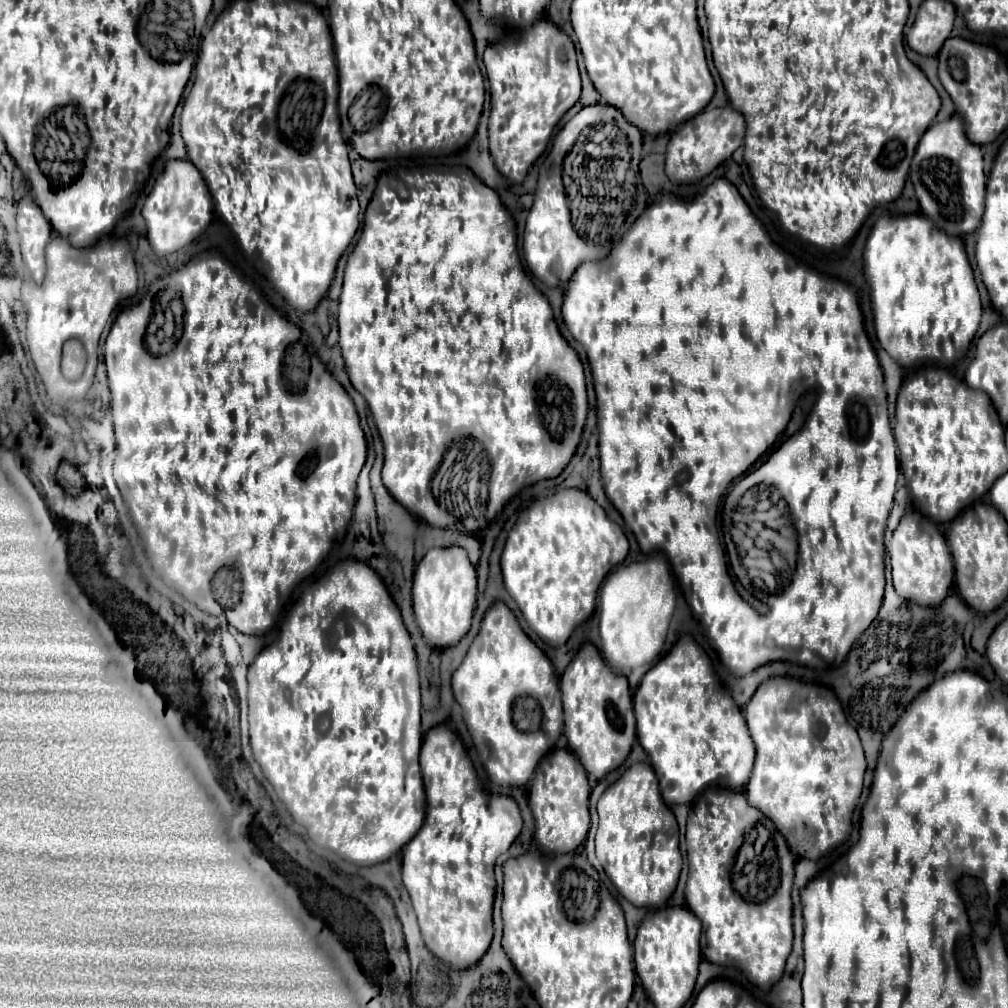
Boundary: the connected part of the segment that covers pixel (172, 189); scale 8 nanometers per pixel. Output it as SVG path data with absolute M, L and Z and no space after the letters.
M186 158L168 160L162 174L156 178L152 192L146 196L142 216L148 228L148 242L158 256L168 256L190 244L212 218L212 196L198 168Z

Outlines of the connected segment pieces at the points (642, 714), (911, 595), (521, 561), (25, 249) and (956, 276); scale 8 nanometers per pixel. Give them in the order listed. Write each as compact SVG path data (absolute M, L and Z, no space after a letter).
M684 634L674 644L674 648L644 674L640 688L634 694L634 712L638 720L638 740L650 756L652 768L660 778L658 782L662 798L668 806L692 802L696 794L700 794L706 786L714 782L730 786L734 790L746 786L756 756L754 742L746 728L746 720L728 688L724 688L724 684L716 678L710 666L710 658L690 634Z
M908 510L892 534L888 554L892 560L892 576L898 596L920 606L938 606L948 596L954 580L954 564L944 536L930 518L916 510Z
M562 488L546 498L536 500L526 514L520 514L508 534L502 552L504 586L512 600L518 604L528 626L550 646L560 646L568 640L572 630L588 620L596 606L596 594L612 566L620 564L628 554L628 540L622 528L612 522L604 508L580 488Z
M26 194L18 202L18 216L16 216L16 230L20 234L20 248L24 264L28 266L36 284L42 284L46 274L46 254L44 248L52 236L50 222L42 216L38 204L34 204L32 196Z
M886 212L878 218L868 236L864 250L864 270L872 288L876 336L882 348L900 366L910 368L922 360L942 360L942 364L950 364L970 348L980 324L982 304L962 238L938 232L938 228L934 228L934 224L930 224L924 214L894 216Z

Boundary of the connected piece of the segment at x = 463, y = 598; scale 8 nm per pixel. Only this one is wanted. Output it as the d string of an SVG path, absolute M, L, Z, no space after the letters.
M460 546L428 550L414 570L412 598L416 622L424 640L440 650L456 646L470 630L472 612L476 606L476 570L470 564L466 550Z

